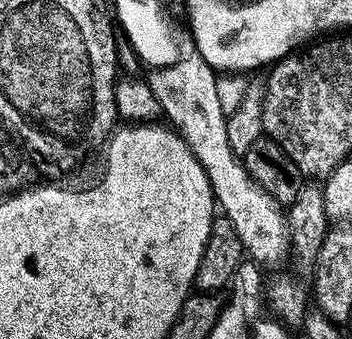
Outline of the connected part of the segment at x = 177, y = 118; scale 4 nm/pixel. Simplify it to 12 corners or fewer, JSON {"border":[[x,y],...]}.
{"border":[[199,55],[149,72],[155,104],[208,173],[253,262],[290,253],[286,213],[227,141]]}

